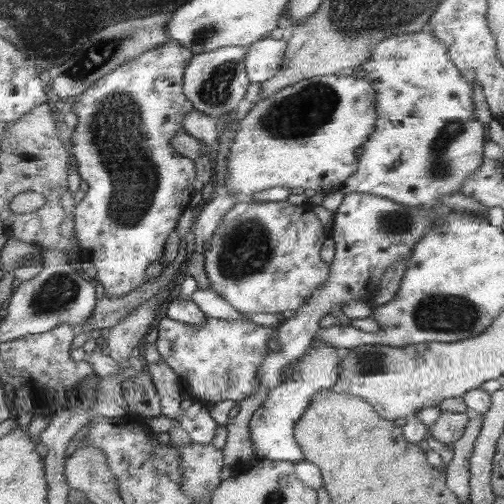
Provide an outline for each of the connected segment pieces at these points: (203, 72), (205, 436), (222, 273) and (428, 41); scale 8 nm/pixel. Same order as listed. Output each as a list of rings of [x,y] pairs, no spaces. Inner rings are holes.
[[[229,45],[195,55],[187,67],[184,80],[185,94],[193,101],[195,109],[221,122],[233,116],[252,83],[246,65],[248,52],[249,47]]]
[[[202,401],[193,402],[185,410],[183,418],[179,421],[183,428],[189,432],[193,441],[199,444],[209,444],[215,438],[216,422],[208,415],[208,405]]]
[[[246,198],[242,203],[238,203],[223,220],[223,223],[212,236],[210,241],[210,249],[206,252],[205,271],[209,280],[209,286],[216,290],[221,296],[224,296],[239,312],[267,313],[279,314],[285,310],[302,309],[310,296],[317,290],[322,288],[322,284],[330,278],[330,264],[321,260],[321,248],[325,242],[325,229],[323,222],[317,218],[317,214],[313,212],[313,208],[309,204],[303,203],[300,206],[293,206],[289,202],[257,202],[250,198]]]
[[[429,29],[393,36],[376,46],[363,67],[378,94],[377,130],[361,151],[358,172],[340,191],[344,195],[368,193],[389,198],[391,202],[419,210],[437,209],[441,198],[461,194],[467,178],[480,167],[487,136],[476,114],[475,86],[450,57],[447,43],[439,41]]]

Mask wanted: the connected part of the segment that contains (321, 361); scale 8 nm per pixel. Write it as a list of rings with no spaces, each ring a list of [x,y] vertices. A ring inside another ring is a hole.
[[[313,340],[305,359],[292,365],[292,372],[287,380],[269,391],[249,423],[249,430],[252,431],[250,439],[254,444],[257,458],[294,463],[306,459],[302,446],[299,446],[298,439],[295,438],[295,425],[305,414],[305,410],[310,408],[316,394],[331,389],[340,380],[342,360],[339,358],[338,350],[339,348],[335,348],[330,342]]]

